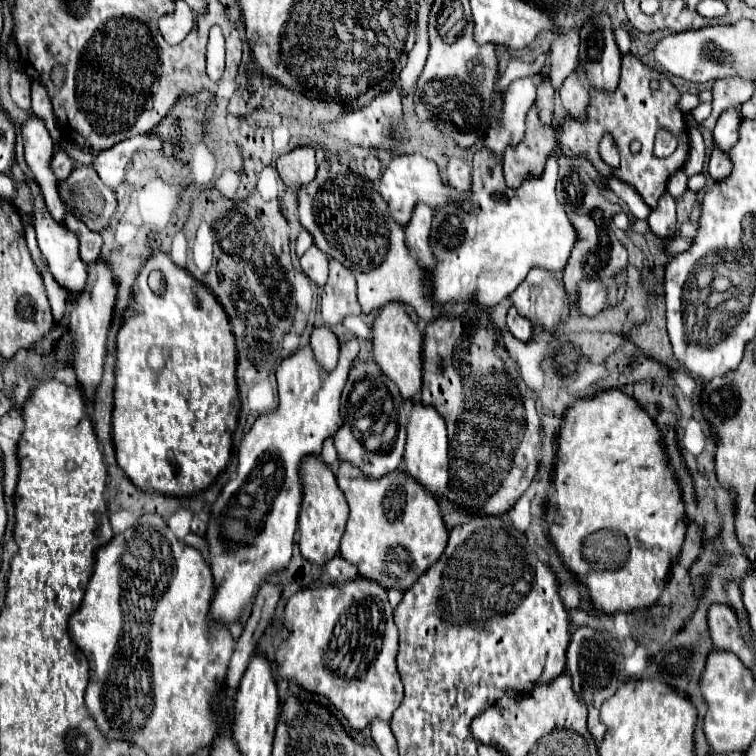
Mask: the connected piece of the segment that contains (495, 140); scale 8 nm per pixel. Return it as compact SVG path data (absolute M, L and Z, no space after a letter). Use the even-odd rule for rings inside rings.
M539 73L521 77L501 93L503 109L499 117L491 119L487 135L483 137L483 147L493 151L497 159L503 159L507 149L513 149L525 135L525 117L535 101L537 87L543 83Z

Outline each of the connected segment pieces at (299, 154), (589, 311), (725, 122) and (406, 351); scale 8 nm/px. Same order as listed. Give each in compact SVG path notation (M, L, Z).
M299 147L287 155L281 155L277 159L277 171L279 171L285 187L289 191L297 193L301 187L305 187L317 175L315 149L313 147Z
M587 281L579 283L579 295L577 295L577 309L581 315L597 315L605 309L607 291L603 289L601 281Z
M725 111L713 129L713 145L727 153L733 147L733 143L737 143L739 123L741 123L739 111Z
M387 303L375 317L373 327L373 359L379 369L399 387L401 399L413 399L421 393L421 343L423 335L417 325L409 319L399 303Z

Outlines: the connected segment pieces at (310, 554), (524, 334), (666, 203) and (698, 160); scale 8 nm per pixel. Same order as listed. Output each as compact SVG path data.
M309 455L301 461L299 479L303 487L301 489L301 511L299 511L299 523L297 523L301 555L311 563L325 565L339 551L339 541L345 533L349 507L347 507L343 491L339 489L335 481L333 469L327 463L323 463L319 455Z
M511 305L509 313L507 313L507 329L513 333L513 337L517 337L519 341L527 341L531 337L533 331L533 323L525 317L521 317L517 313L517 309Z
M665 191L659 199L659 205L651 211L651 215L647 217L647 223L651 227L651 231L661 237L673 237L677 231L677 213L675 213L675 199L669 195L669 191Z
M689 127L687 133L689 133L689 155L687 155L681 171L687 177L691 177L691 175L697 175L697 173L703 171L703 165L705 165L705 145L703 145L701 131L697 127Z

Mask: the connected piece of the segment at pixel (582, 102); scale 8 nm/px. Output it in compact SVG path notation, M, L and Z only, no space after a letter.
M569 75L565 81L563 81L563 87L561 87L561 101L565 105L565 109L569 111L569 115L579 121L579 123L585 123L587 119L587 105L589 105L589 91L587 87L583 87L577 79L577 75Z

